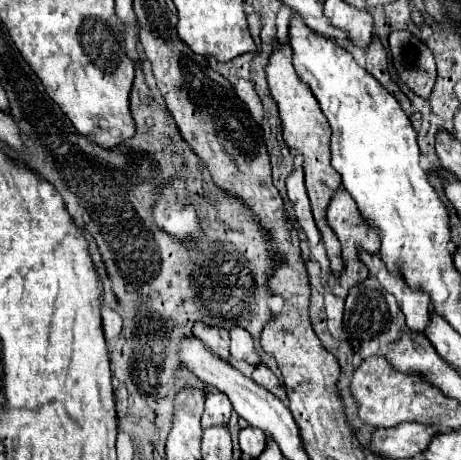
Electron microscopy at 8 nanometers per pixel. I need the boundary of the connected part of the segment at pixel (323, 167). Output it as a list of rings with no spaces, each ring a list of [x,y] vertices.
[[[288,45],[276,47],[276,51],[272,53],[270,63],[266,67],[266,75],[268,75],[270,93],[276,99],[278,109],[280,109],[280,119],[282,119],[282,125],[284,125],[284,141],[290,147],[292,153],[302,153],[304,155],[306,189],[308,189],[308,197],[310,197],[310,203],[312,203],[312,213],[314,213],[316,225],[320,229],[320,235],[322,235],[322,241],[324,241],[324,247],[326,247],[326,253],[328,253],[328,259],[330,259],[330,271],[332,271],[332,275],[338,277],[340,271],[344,269],[342,251],[340,251],[340,241],[336,239],[336,235],[328,227],[326,209],[328,209],[328,203],[332,199],[332,193],[336,193],[336,189],[340,189],[340,175],[330,165],[328,121],[322,115],[322,111],[318,107],[318,101],[310,93],[308,85],[298,81],[298,75],[292,67],[292,49]]]

